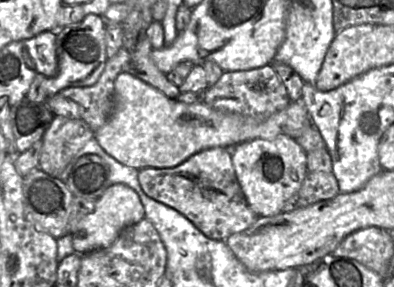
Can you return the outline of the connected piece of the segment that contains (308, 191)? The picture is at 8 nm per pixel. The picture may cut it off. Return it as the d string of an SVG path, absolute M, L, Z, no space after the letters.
M308 172L300 189L285 202L282 211L289 213L320 201L330 200L339 192L333 172Z

